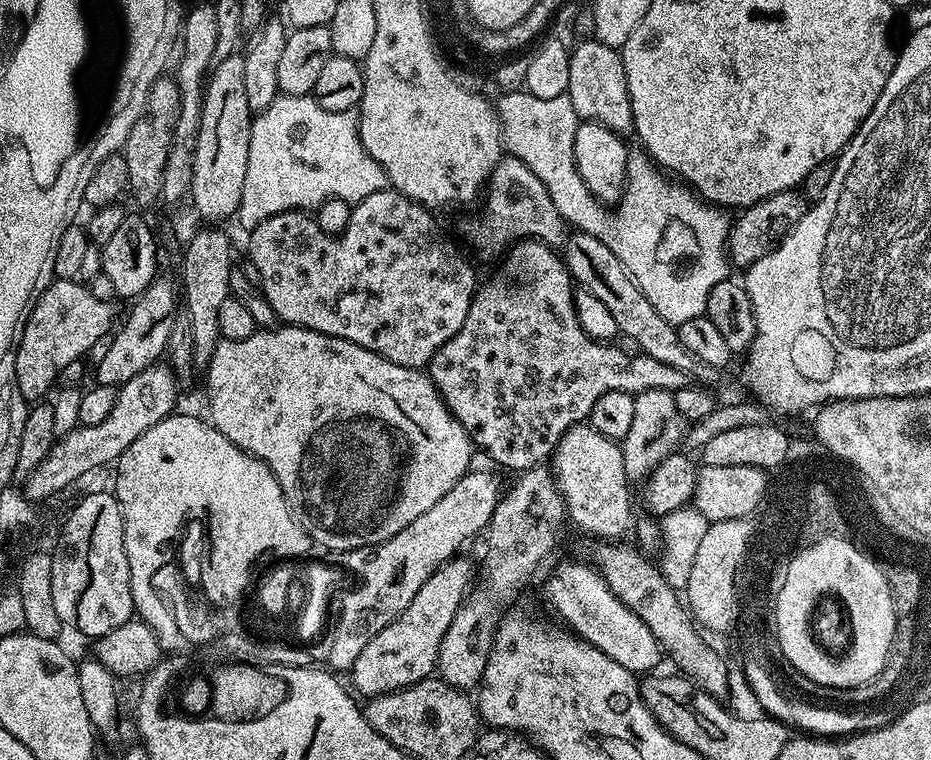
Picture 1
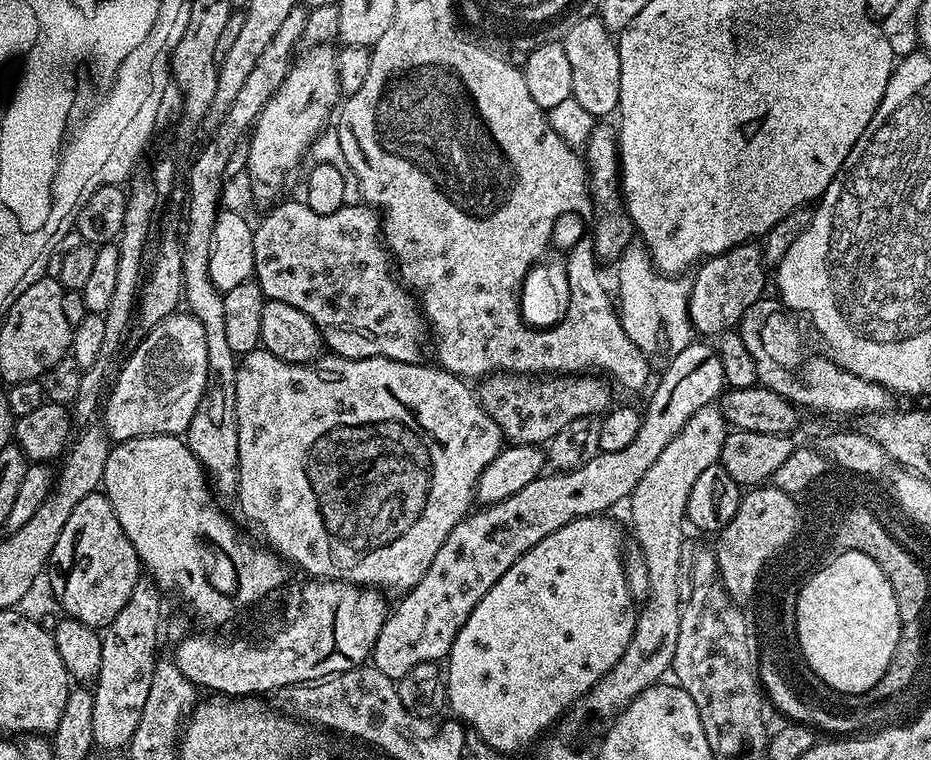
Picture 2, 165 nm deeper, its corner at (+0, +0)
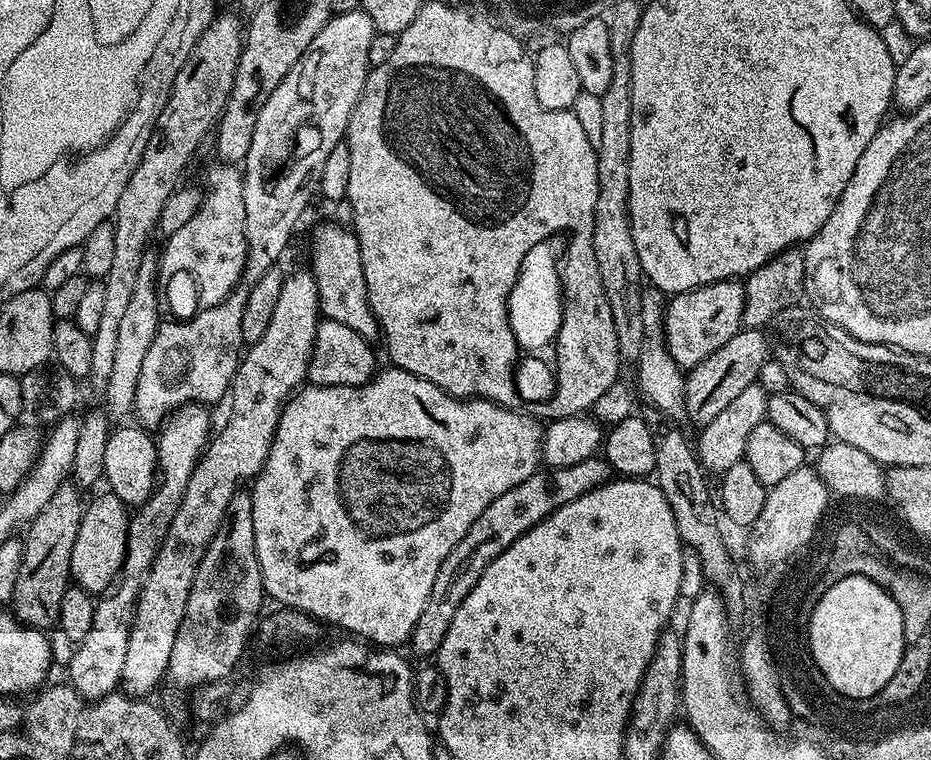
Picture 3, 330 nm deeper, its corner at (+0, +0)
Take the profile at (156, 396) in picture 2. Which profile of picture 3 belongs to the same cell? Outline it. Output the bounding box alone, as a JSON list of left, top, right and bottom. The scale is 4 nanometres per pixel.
[134,10,374,430]

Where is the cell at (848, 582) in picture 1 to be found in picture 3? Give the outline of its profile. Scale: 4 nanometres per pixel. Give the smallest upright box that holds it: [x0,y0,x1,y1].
[808,576,905,699]

